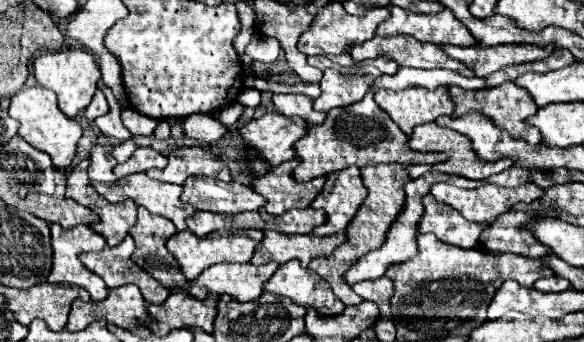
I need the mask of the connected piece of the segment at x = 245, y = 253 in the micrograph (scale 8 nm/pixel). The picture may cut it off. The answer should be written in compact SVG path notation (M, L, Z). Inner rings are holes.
M189 229L175 233L167 241L169 253L173 253L175 261L179 263L181 273L185 275L187 281L193 281L203 269L215 265L215 263L247 263L255 251L255 245L263 239L263 231L235 231L231 235L217 235L217 237L195 237Z

